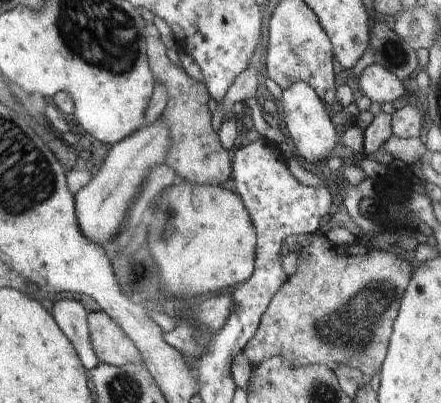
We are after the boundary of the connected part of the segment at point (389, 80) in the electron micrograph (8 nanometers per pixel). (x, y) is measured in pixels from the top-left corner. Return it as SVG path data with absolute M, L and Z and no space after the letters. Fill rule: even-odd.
M379 63L369 65L359 76L360 89L365 92L371 102L395 102L407 93L398 76Z

